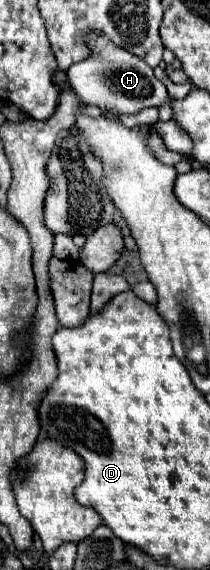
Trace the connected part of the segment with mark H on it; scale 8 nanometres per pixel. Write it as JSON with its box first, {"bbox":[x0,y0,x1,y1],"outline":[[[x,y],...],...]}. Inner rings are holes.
{"bbox":[67,32,169,114],"outline":[[[91,32],[89,36],[91,36],[91,42],[97,54],[83,62],[73,64],[67,70],[67,80],[83,102],[91,106],[99,106],[103,110],[121,112],[121,114],[135,114],[147,106],[159,108],[165,102],[169,102],[167,88],[155,78],[153,68],[149,68],[145,60],[133,56],[131,52],[117,48],[115,44],[109,44],[109,40],[105,40],[105,36],[101,34]]]}

